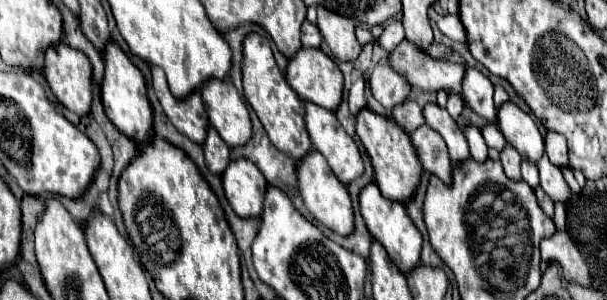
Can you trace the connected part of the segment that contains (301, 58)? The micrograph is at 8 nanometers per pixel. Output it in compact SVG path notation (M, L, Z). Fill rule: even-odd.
M302 48L286 68L286 80L304 102L336 110L342 102L344 76L322 50Z

